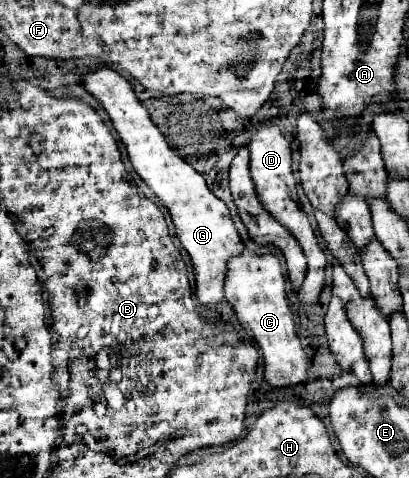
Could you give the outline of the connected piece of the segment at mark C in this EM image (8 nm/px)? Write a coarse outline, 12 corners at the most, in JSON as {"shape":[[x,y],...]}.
{"shape":[[276,255],[228,261],[226,301],[272,389],[308,379]]}

